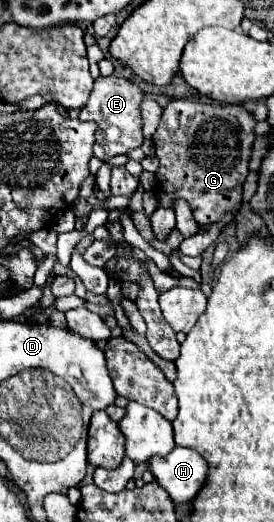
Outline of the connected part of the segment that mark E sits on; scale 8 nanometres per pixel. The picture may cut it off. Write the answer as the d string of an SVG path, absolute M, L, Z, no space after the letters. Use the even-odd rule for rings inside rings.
M100 77L94 81L92 95L88 103L80 109L80 119L82 121L96 121L98 131L96 131L96 143L94 143L94 155L100 161L108 161L114 155L128 153L130 149L136 149L142 145L144 135L142 135L142 119L140 119L140 101L144 93L130 81L122 77Z

